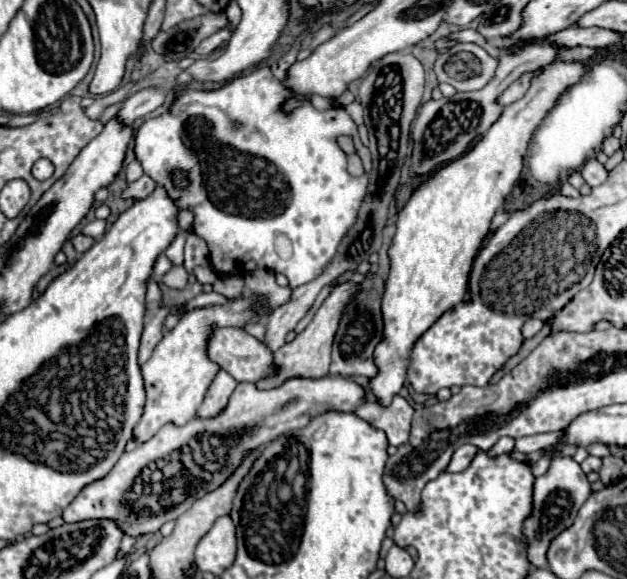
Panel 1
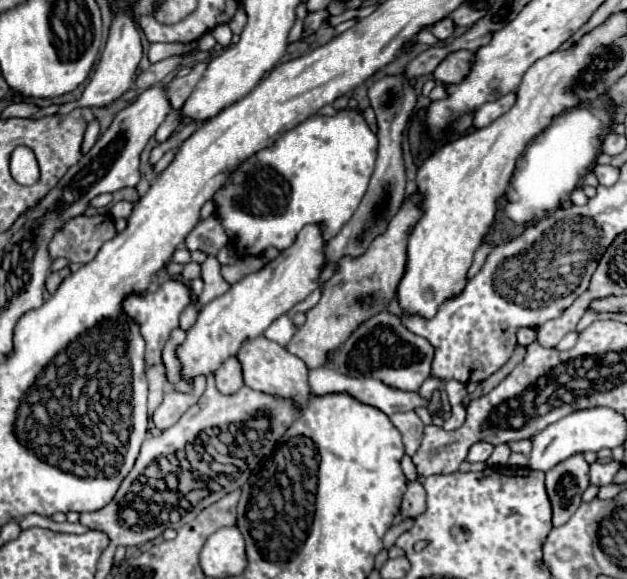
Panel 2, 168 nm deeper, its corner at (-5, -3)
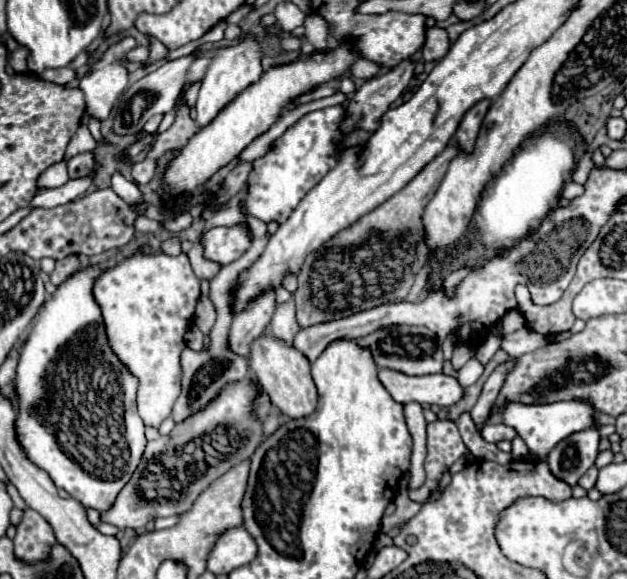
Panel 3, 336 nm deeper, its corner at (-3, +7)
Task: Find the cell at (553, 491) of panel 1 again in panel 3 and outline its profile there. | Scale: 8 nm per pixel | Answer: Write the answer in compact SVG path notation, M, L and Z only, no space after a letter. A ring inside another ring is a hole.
M598 428L582 430L568 436L548 454L546 462L550 466L550 472L558 480L576 486L580 476L594 464L598 456L598 440Z

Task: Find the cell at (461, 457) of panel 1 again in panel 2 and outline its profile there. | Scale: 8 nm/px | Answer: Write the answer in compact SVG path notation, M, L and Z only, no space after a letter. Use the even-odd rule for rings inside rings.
M476 442L476 444L470 448L466 460L468 460L468 462L486 462L486 460L490 458L492 450L494 450L492 444L488 444L488 442Z

